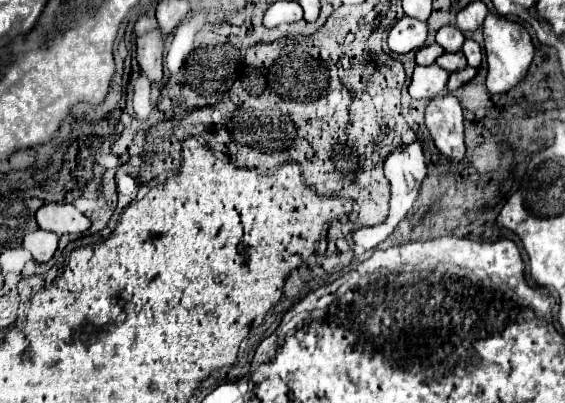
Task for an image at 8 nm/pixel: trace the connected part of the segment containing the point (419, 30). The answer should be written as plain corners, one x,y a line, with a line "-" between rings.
402,17
390,31
388,35
388,47
394,53
410,53
410,51
418,51
420,47
424,47
428,37
428,25
412,19
412,17

